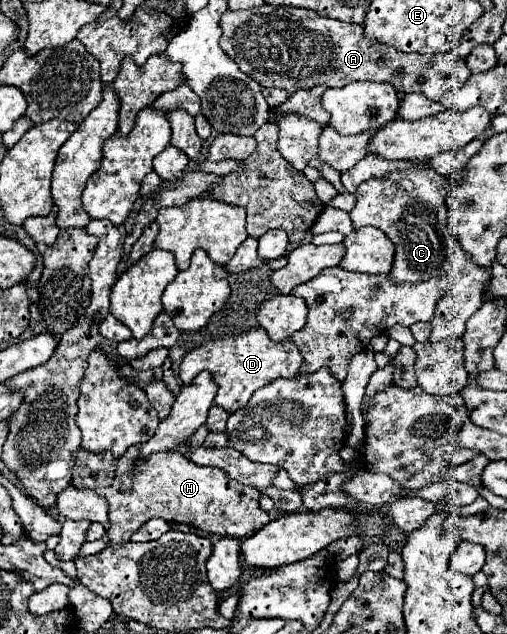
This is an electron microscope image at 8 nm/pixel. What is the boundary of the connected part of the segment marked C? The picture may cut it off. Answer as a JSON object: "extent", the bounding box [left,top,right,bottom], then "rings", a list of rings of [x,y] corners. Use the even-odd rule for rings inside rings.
{"extent":[350,163,490,342],"rings":[[[414,163],[414,167],[408,167],[404,171],[394,171],[386,177],[374,177],[362,183],[356,191],[358,203],[350,211],[352,225],[356,229],[372,225],[384,231],[394,241],[396,257],[390,277],[398,283],[414,283],[448,273],[450,277],[454,277],[452,287],[438,301],[434,317],[429,322],[431,342],[448,338],[462,339],[466,321],[482,307],[482,283],[490,277],[486,275],[486,271],[482,271],[482,267],[474,267],[474,263],[466,259],[460,243],[454,241],[454,235],[450,235],[446,217],[446,191],[450,191],[450,187],[452,185],[448,183],[448,179],[428,167],[418,167]]]}

